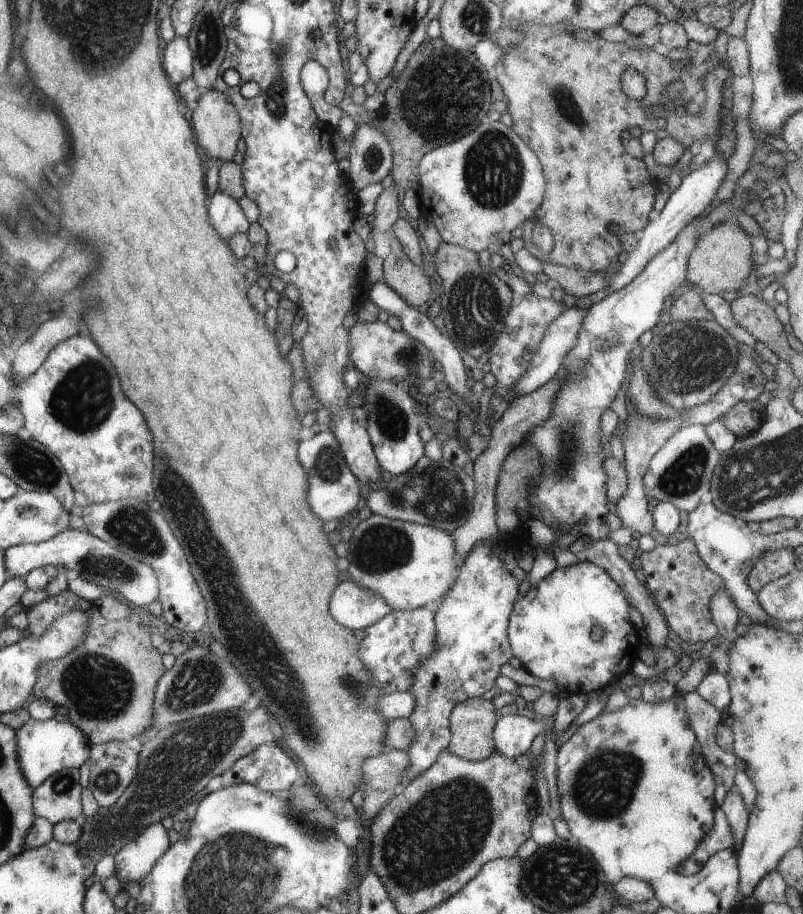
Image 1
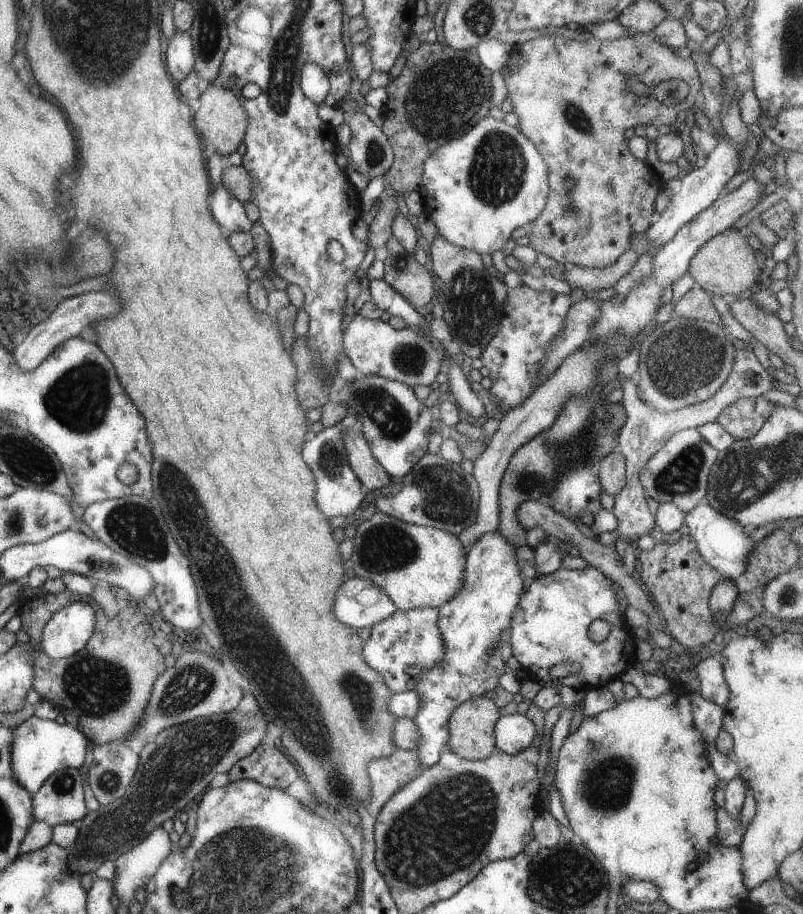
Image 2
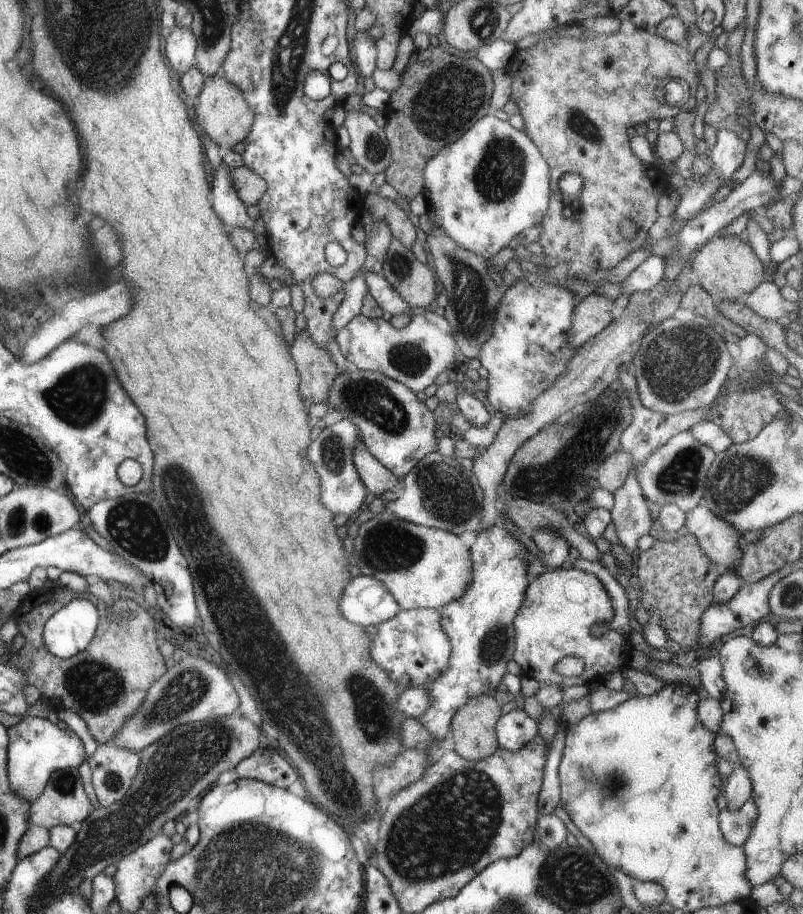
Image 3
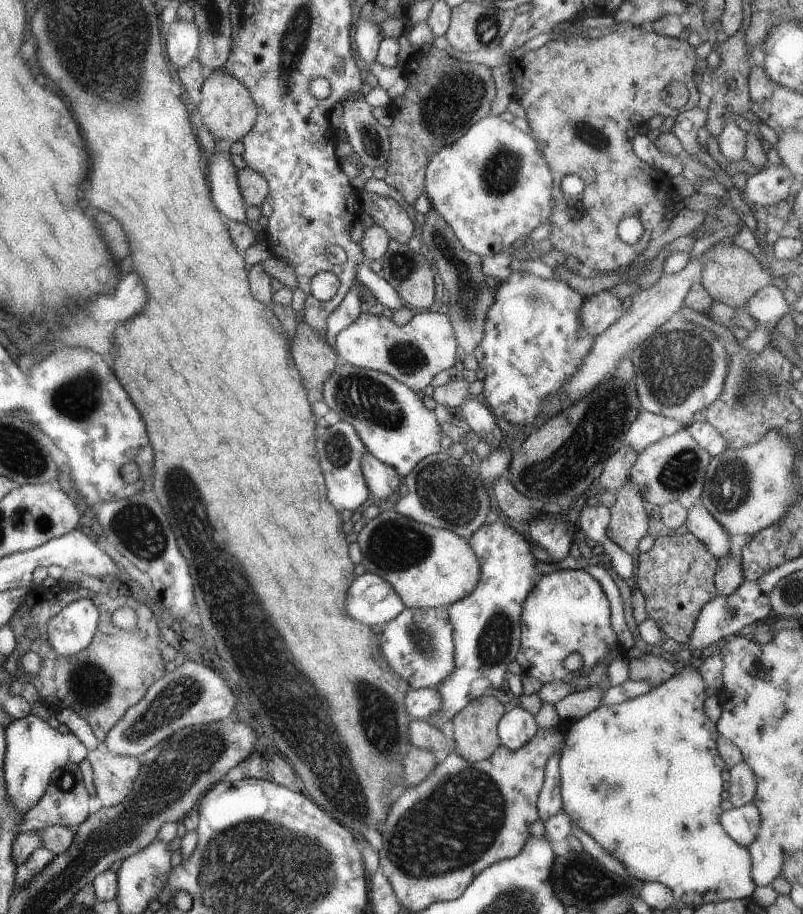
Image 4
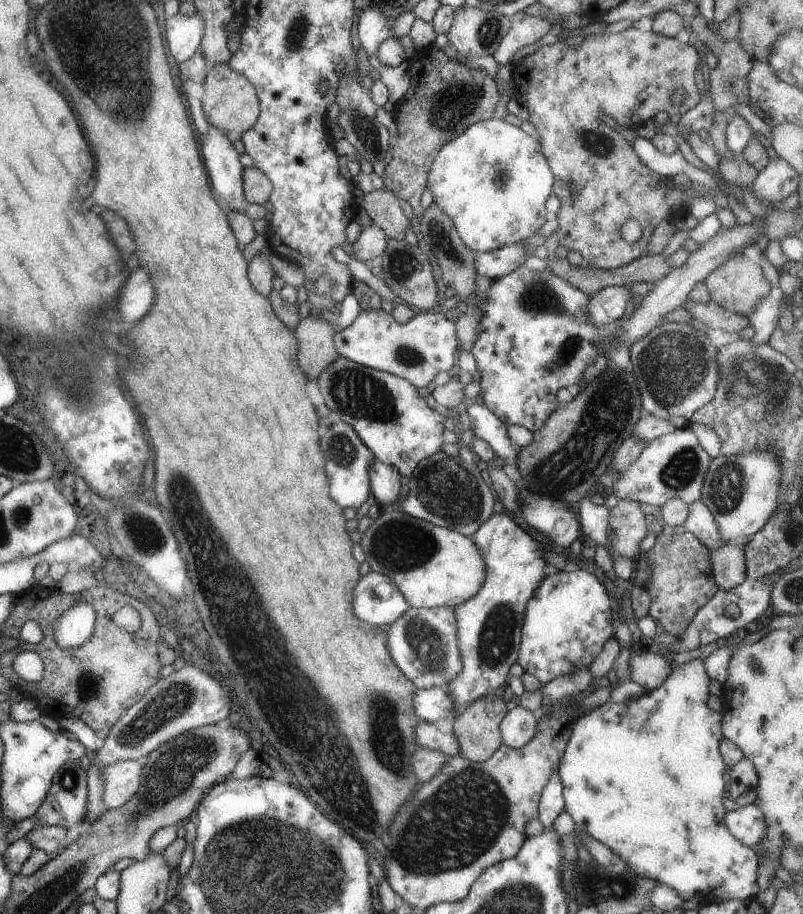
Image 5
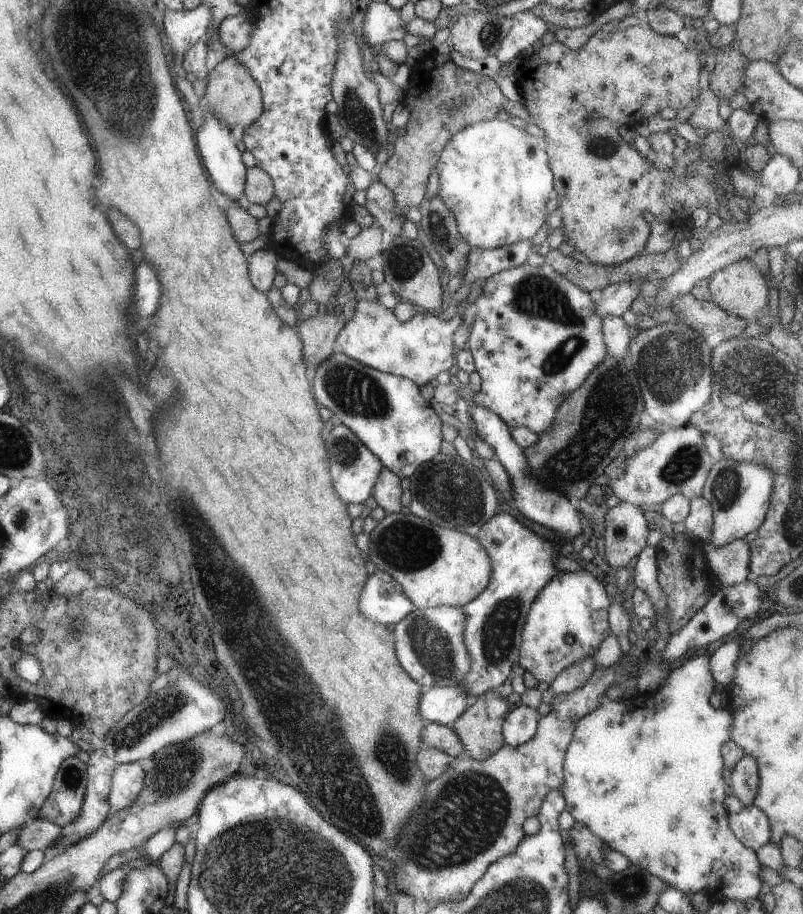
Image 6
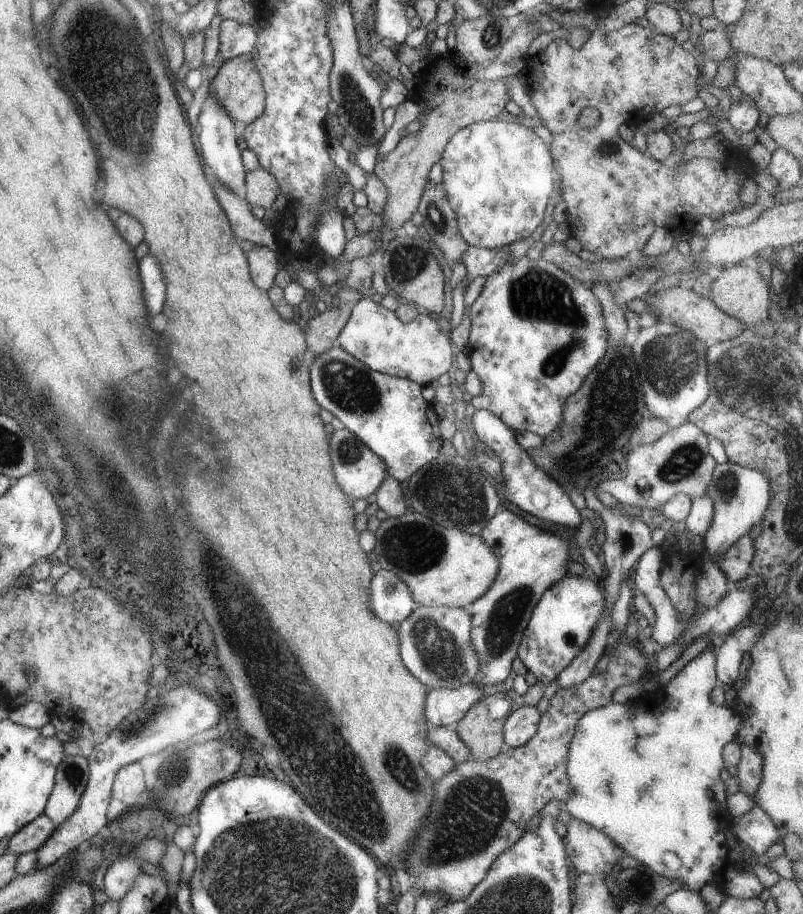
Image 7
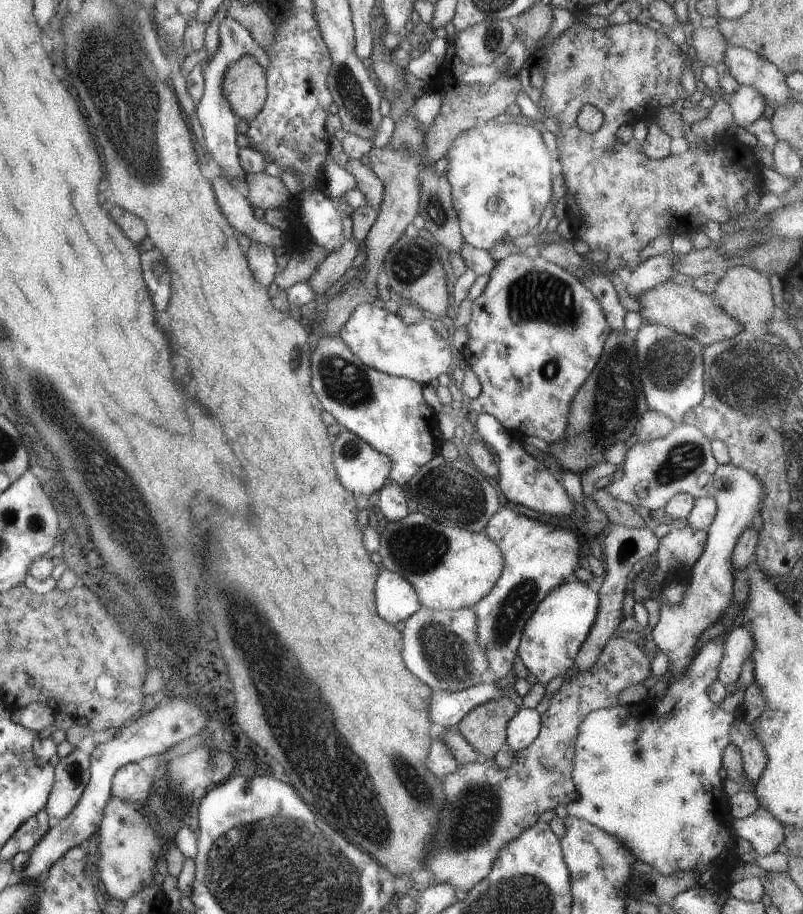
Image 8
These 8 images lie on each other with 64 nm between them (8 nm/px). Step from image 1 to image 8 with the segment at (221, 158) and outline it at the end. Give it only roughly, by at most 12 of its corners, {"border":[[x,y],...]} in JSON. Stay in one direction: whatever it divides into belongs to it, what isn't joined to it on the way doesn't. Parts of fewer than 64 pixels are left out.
{"border":[[242,54],[227,67],[221,90],[248,122],[267,94],[263,68]]}

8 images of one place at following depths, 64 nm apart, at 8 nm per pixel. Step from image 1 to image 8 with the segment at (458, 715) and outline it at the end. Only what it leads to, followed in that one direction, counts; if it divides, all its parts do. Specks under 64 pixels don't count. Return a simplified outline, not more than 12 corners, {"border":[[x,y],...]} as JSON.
{"border":[[503,695],[454,728],[481,759],[505,748],[518,706]]}

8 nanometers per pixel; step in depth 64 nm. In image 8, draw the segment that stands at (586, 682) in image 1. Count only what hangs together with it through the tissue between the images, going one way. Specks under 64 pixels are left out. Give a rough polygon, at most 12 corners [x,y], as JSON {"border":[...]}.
{"border":[[552,588],[516,654],[539,683],[568,673],[593,624],[597,590]]}

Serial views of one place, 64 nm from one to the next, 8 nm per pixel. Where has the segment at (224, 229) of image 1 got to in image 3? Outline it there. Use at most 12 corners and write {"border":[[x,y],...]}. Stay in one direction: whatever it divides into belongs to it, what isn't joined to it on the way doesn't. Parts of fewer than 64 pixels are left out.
{"border":[[229,169],[210,174],[213,214],[228,229],[251,230],[246,206],[231,188]]}

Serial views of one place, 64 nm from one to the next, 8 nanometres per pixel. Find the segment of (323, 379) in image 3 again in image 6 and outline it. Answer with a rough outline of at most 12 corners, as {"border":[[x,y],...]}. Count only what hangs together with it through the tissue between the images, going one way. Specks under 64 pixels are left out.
{"border":[[341,314],[303,318],[296,326],[309,374],[336,351]]}

